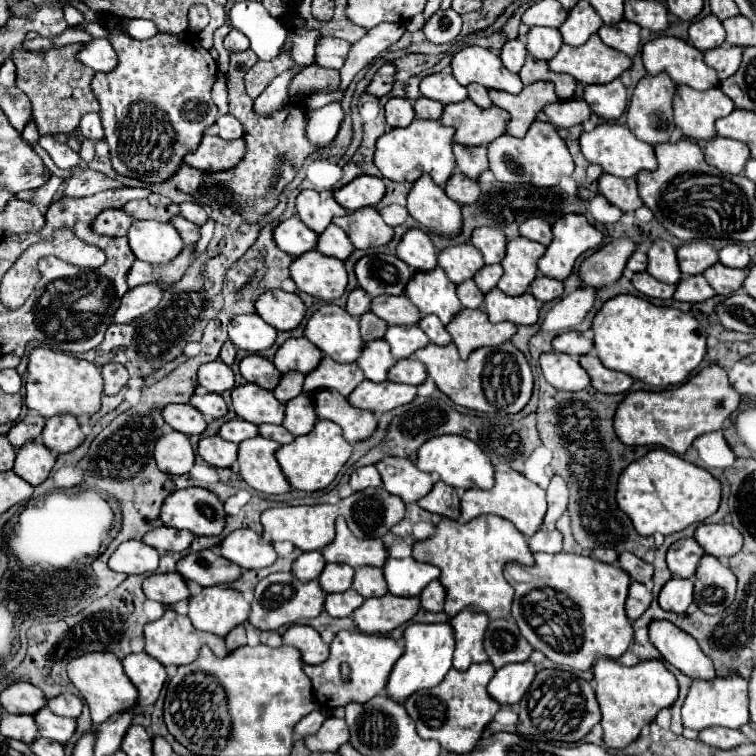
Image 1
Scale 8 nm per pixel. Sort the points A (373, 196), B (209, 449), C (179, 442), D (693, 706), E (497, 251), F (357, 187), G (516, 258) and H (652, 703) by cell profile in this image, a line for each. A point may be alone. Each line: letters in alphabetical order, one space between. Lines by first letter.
A F
B
C
D
E
G
H

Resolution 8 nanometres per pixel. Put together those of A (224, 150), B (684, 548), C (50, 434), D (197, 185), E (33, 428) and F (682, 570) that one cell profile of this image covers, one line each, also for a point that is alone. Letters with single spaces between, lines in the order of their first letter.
A
B F
C
D
E

